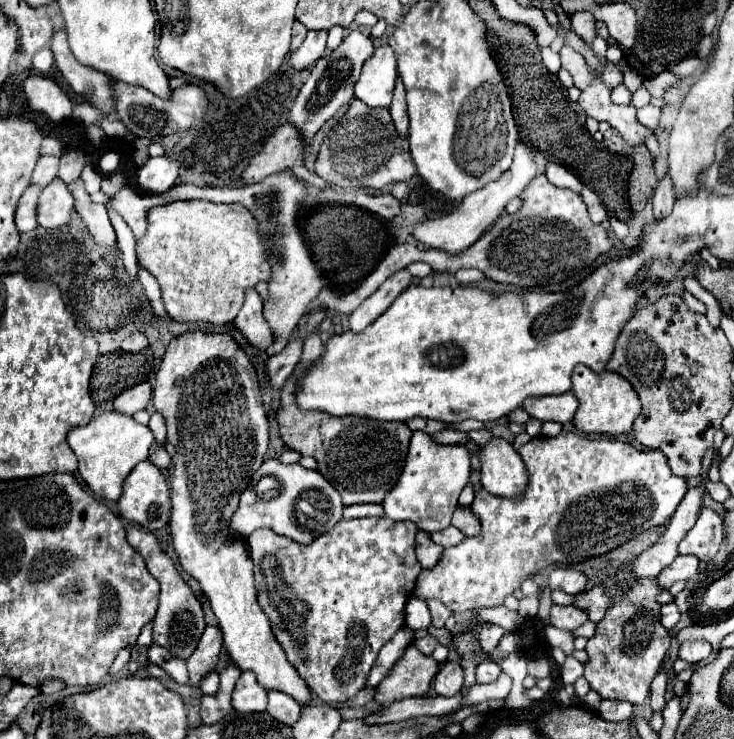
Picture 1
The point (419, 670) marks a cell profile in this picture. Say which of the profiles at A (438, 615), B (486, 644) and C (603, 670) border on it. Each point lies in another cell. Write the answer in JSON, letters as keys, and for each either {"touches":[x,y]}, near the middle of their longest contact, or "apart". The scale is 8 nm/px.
{"A":"apart","B":"apart","C":"apart"}

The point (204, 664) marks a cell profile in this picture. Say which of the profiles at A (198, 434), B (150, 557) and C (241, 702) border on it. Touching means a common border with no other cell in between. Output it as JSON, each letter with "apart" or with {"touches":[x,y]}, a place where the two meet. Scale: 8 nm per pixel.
{"A":{"touches":[222,635]},"B":{"touches":[197,643]},"C":"apart"}

